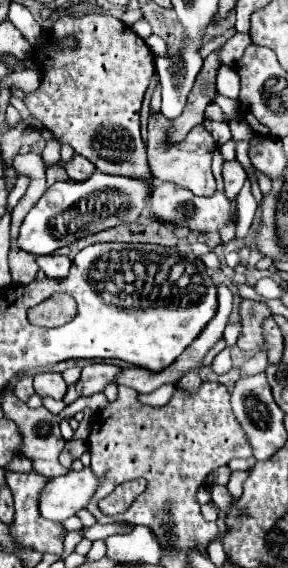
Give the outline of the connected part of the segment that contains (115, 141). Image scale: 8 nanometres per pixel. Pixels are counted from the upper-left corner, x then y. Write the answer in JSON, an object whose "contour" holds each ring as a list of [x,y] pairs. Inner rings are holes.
{"contour":[[[63,16],[45,30],[45,42],[31,56],[39,66],[41,86],[23,98],[29,112],[61,142],[89,158],[99,172],[147,180],[151,172],[141,140],[139,113],[143,94],[155,74],[149,46],[113,16]],[[67,38],[75,38],[77,46],[61,46],[61,40]]]}

